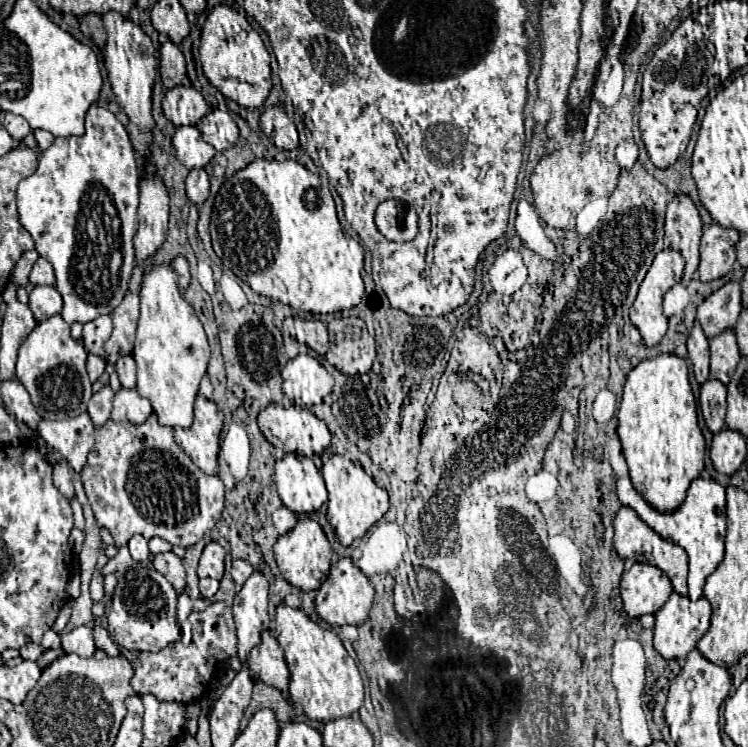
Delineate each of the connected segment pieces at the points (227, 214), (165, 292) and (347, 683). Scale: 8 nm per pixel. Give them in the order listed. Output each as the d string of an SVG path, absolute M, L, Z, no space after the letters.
M254 159L226 179L214 199L210 235L216 255L224 267L234 271L252 291L308 313L336 313L360 303L364 295L362 267L364 249L352 239L336 217L332 193L322 187L320 177L294 159Z
M154 265L142 279L140 319L132 357L138 369L138 393L150 399L154 415L166 427L190 427L194 417L194 399L210 361L206 333L194 315L194 309L180 297L172 265Z
M280 603L274 613L274 637L284 649L284 659L290 669L290 697L304 707L304 713L316 721L332 721L336 717L354 715L364 703L364 685L354 659L346 653L340 637L334 631L322 629L304 609Z

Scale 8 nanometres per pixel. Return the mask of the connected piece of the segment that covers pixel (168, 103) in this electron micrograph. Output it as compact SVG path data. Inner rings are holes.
M178 85L166 91L162 99L162 109L166 119L170 119L178 127L178 125L196 125L196 121L202 119L210 107L194 87Z

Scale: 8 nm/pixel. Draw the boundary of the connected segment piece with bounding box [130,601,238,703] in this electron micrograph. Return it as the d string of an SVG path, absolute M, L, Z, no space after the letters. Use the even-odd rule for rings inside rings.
M212 603L210 607L206 607L204 611L192 611L188 615L188 619L184 623L180 623L180 639L166 645L164 649L160 649L158 653L150 653L150 651L142 651L136 659L136 669L134 669L134 677L130 681L130 685L134 687L134 691L138 695L154 695L158 701L162 703L194 703L198 699L202 699L206 695L206 691L210 691L210 683L218 671L218 665L224 663L230 655L236 655L238 649L238 639L236 639L236 627L234 627L234 619L232 619L232 609L226 603Z

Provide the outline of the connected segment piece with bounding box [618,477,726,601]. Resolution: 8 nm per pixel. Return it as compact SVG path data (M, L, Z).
M630 477L618 479L618 499L622 505L632 507L638 517L648 523L658 535L664 539L670 539L684 547L684 551L690 557L690 571L688 571L688 597L694 601L702 595L706 577L718 567L718 563L724 559L724 535L726 535L726 501L724 501L724 487L710 479L710 477L696 477L690 483L690 489L686 493L684 503L674 511L658 511L654 509L632 485Z

